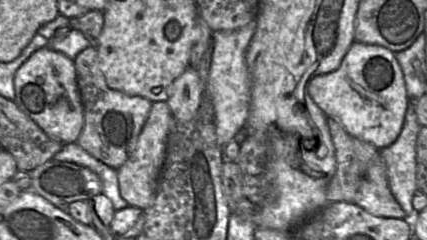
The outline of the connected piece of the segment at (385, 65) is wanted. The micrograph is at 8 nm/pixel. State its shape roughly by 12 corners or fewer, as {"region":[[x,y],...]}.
{"region":[[354,41],[309,94],[382,150],[409,98],[391,50]]}

